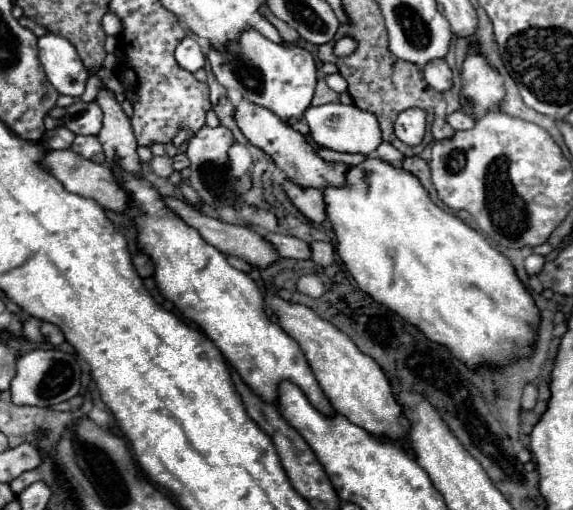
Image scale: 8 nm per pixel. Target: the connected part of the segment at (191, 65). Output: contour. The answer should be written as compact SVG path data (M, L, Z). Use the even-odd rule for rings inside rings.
M185 37L177 45L175 59L177 59L177 63L183 69L187 69L191 73L195 73L197 69L201 69L205 65L205 55L203 55L203 51L201 51L201 47L199 47L199 43L197 43L195 37Z

